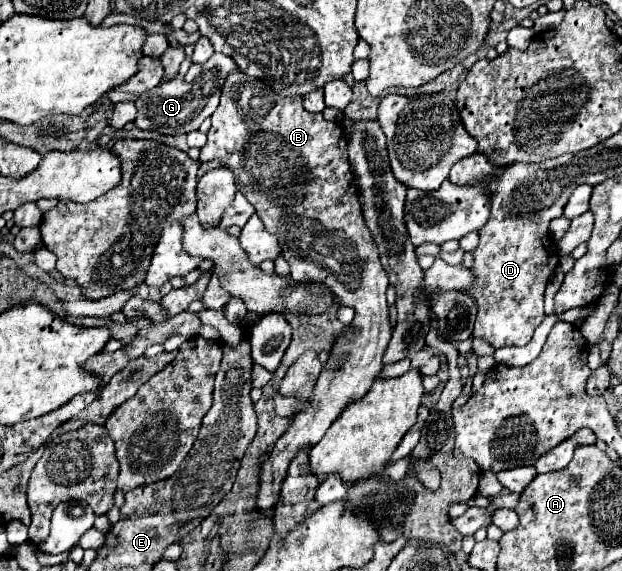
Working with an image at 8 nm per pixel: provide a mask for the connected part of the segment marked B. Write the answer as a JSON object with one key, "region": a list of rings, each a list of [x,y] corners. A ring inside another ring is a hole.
{"region":[[[235,70],[227,76],[221,92],[221,102],[211,116],[211,128],[207,132],[207,144],[201,148],[201,162],[219,160],[227,166],[233,176],[237,190],[247,196],[247,200],[255,206],[259,218],[267,226],[271,234],[277,236],[283,258],[291,266],[291,278],[303,284],[323,284],[335,292],[335,300],[343,306],[351,306],[357,316],[349,324],[355,328],[351,336],[343,336],[343,344],[333,346],[327,364],[321,370],[321,376],[315,384],[315,392],[311,398],[311,406],[307,412],[301,412],[293,418],[291,428],[275,442],[273,452],[267,458],[269,472],[261,476],[261,490],[257,496],[257,508],[267,516],[273,516],[273,506],[279,502],[281,482],[289,468],[289,462],[295,458],[297,448],[317,444],[333,420],[341,414],[341,410],[367,394],[375,378],[383,368],[383,352],[391,340],[391,324],[385,292],[389,286],[387,274],[381,268],[379,252],[375,248],[373,236],[361,216],[361,202],[355,188],[355,176],[351,172],[351,164],[347,160],[347,138],[339,122],[327,122],[321,114],[311,114],[303,108],[301,96],[279,96],[269,90],[261,80],[249,80],[247,74]]]}

